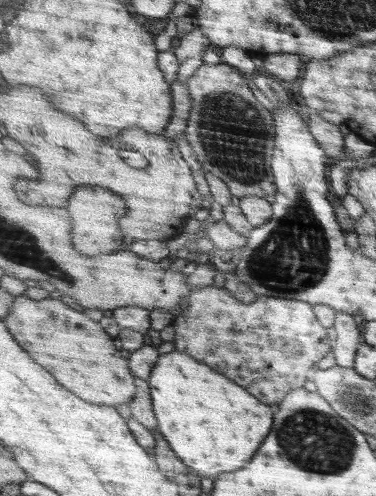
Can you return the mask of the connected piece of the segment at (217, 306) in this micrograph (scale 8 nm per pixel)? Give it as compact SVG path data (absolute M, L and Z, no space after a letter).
M209 285L192 291L191 302L186 315L180 315L174 322L177 334L174 343L182 352L212 364L218 372L232 376L238 384L244 384L254 396L260 396L264 404L282 404L292 392L304 388L309 379L314 378L316 365L328 354L332 354L332 344L328 327L316 314L315 305L291 298L259 298L254 304L244 304L232 291L224 287Z

